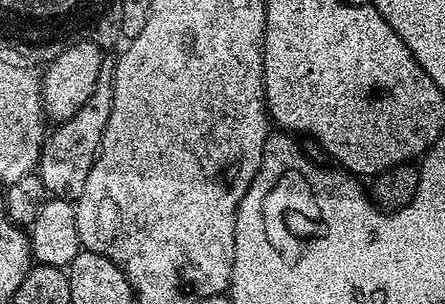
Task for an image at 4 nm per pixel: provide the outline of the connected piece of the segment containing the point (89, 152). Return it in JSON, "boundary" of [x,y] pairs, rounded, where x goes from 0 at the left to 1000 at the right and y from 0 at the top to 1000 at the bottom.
{"boundary":[[[229,207],[213,303],[196,316],[196,342],[187,342],[187,355],[178,355],[178,368],[169,368],[169,382],[160,382],[148,401],[126,405],[101,444],[81,569],[92,576],[103,641],[157,658],[171,658],[182,641],[187,605],[196,605],[196,566],[204,566],[209,530],[227,484],[240,395],[249,395],[252,352],[254,273],[245,263],[243,217]]]}

